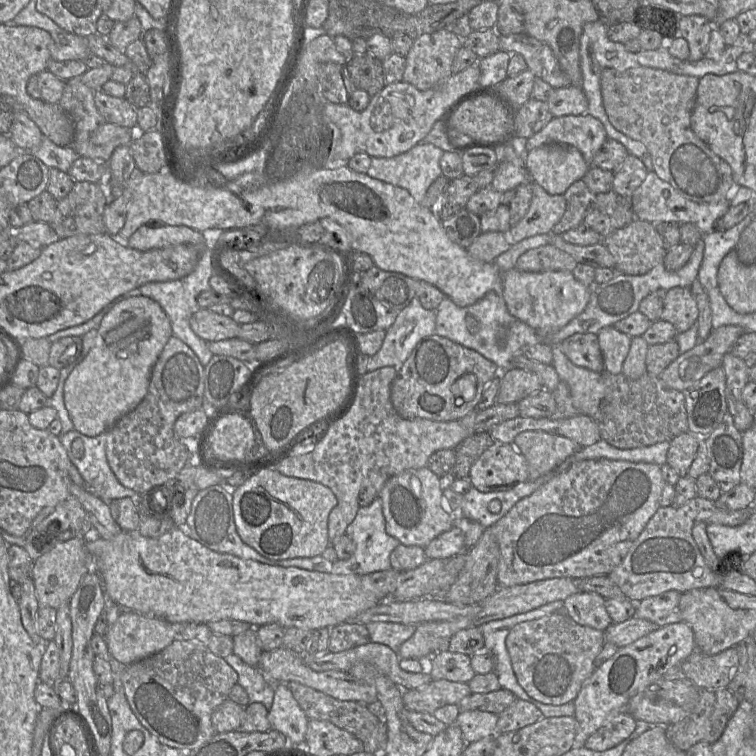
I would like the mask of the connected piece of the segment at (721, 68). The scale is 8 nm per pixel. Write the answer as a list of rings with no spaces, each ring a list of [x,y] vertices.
[[[600,20],[588,22],[584,24],[580,37],[580,67],[582,72],[582,90],[587,98],[587,112],[591,116],[598,119],[604,126],[607,137],[620,142],[628,151],[638,157],[645,165],[648,171],[653,170],[652,158],[647,148],[640,141],[634,140],[617,129],[610,123],[605,112],[601,88],[600,88],[600,72],[605,68],[612,68],[618,71],[624,71],[635,67],[651,67],[661,70],[666,70],[675,74],[682,74],[701,78],[706,74],[725,75],[738,70],[737,58],[744,52],[754,52],[753,43],[748,37],[742,37],[737,43],[726,46],[718,61],[708,59],[706,57],[699,61],[691,62],[689,60],[680,60],[673,57],[667,48],[666,44],[662,44],[655,50],[641,50],[636,53],[628,52],[625,49],[624,43],[613,42],[607,36],[607,26]]]

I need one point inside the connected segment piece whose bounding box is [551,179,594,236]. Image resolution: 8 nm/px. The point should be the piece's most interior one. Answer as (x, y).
(578, 197)

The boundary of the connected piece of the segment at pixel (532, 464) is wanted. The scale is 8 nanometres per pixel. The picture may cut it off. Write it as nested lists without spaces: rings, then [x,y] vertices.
[[[544,431],[521,432],[513,445],[527,461],[528,480],[536,480],[556,469],[582,448],[571,439]]]

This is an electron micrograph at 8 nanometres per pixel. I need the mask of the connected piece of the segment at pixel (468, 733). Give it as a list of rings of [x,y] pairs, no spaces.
[[[462,710],[456,724],[461,728],[467,743],[473,743],[496,735],[499,715],[479,710]]]

